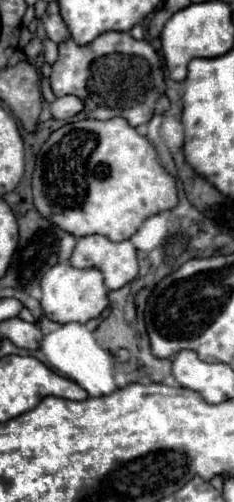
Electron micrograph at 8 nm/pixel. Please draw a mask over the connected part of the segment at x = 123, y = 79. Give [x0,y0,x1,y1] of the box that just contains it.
[51,32,165,126]

